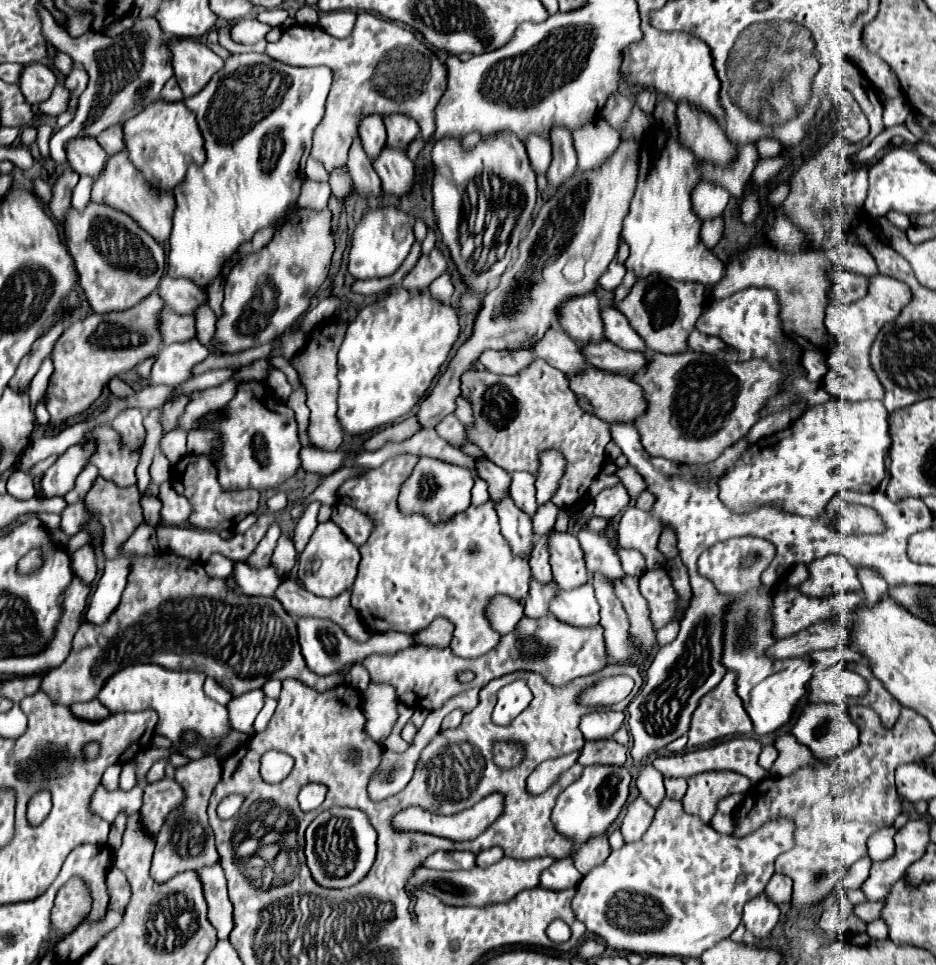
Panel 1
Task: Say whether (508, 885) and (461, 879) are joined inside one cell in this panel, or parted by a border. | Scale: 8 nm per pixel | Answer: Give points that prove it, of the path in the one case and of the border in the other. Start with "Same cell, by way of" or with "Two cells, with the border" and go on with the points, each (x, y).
Same cell, by way of (496, 886)

